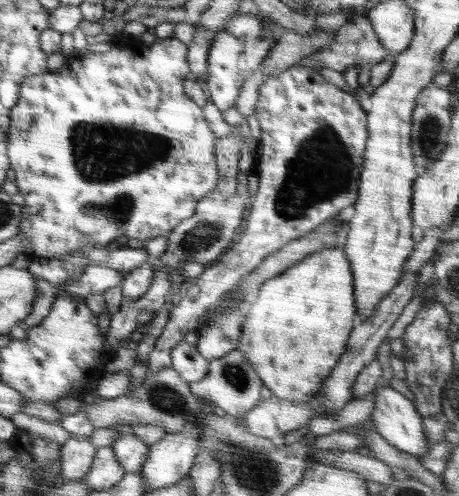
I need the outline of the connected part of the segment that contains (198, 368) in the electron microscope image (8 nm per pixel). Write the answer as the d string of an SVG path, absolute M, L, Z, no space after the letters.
M178 342L170 351L172 367L185 383L201 381L208 372L209 362L197 350L197 347L186 343Z

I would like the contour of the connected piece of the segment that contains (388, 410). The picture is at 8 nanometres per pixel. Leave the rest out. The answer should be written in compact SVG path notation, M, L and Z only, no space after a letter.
M377 385L374 389L374 408L370 414L372 417L376 432L388 441L390 446L402 450L408 454L412 454L420 459L424 454L430 452L430 445L424 433L424 425L422 425L422 415L418 414L414 403L410 399L404 397L400 392L392 387Z

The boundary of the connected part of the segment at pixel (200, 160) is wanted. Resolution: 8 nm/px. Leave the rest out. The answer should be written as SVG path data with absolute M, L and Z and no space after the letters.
M175 36L157 39L151 45L152 48L148 45L148 48L142 50L114 48L114 45L110 45L107 52L74 55L68 58L60 69L48 70L44 74L30 75L22 79L20 97L16 106L11 107L9 112L7 153L11 169L16 173L19 194L26 201L23 206L21 228L16 236L29 240L29 248L25 254L32 259L60 259L82 248L114 245L114 242L122 236L146 242L159 236L167 237L178 224L193 216L198 202L203 197L217 189L219 178L215 159L217 137L202 116L201 106L184 93L182 85L182 82L189 78L190 72L186 59L188 46Z

